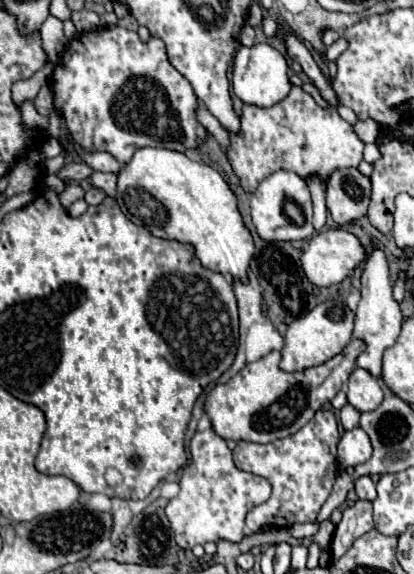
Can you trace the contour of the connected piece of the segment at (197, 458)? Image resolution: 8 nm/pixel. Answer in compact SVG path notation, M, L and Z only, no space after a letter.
M214 429L208 431L198 431L192 441L190 441L190 451L192 451L192 463L184 467L182 479L180 479L180 493L168 501L166 505L166 515L170 519L170 527L174 531L174 539L182 549L192 549L196 543L204 545L206 541L218 541L218 539L228 539L228 541L242 541L244 533L244 517L246 513L264 503L270 497L270 485L262 477L256 477L252 473L244 473L236 469L232 461L232 451L228 449L226 441L214 433Z

